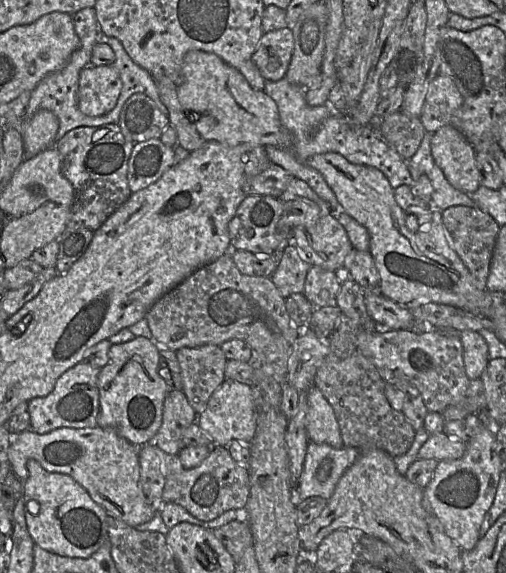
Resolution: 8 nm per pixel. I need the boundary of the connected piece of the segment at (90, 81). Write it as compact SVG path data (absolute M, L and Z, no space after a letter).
M90 64L79 75L78 109L86 116L103 116L116 106L121 89L121 79L112 65Z

